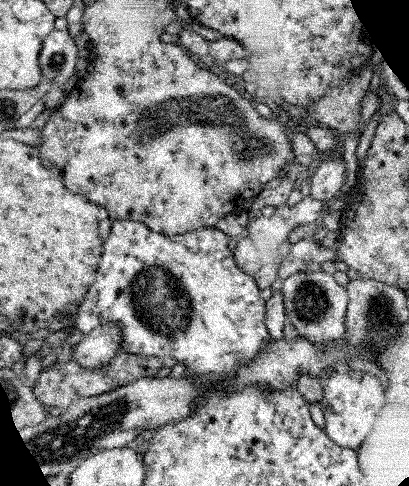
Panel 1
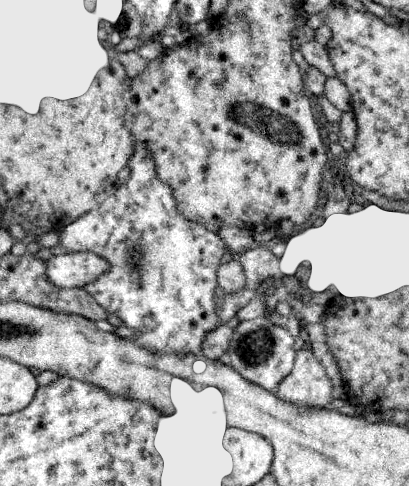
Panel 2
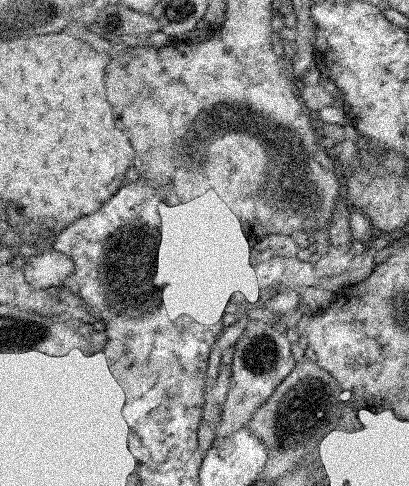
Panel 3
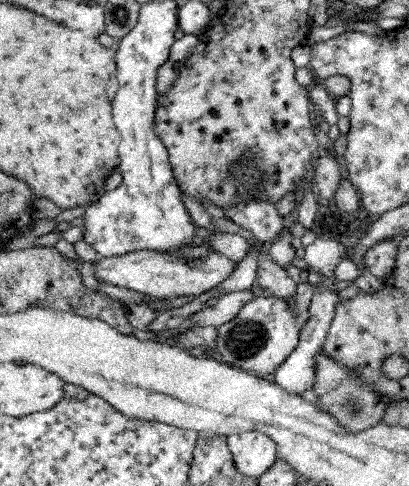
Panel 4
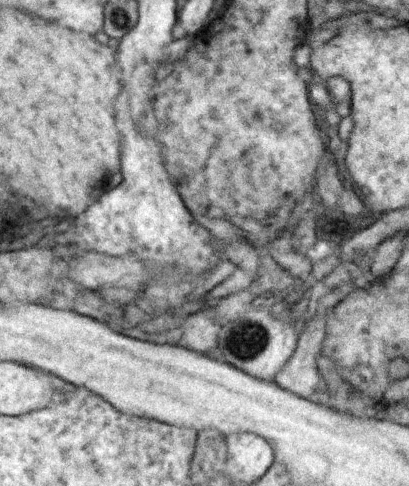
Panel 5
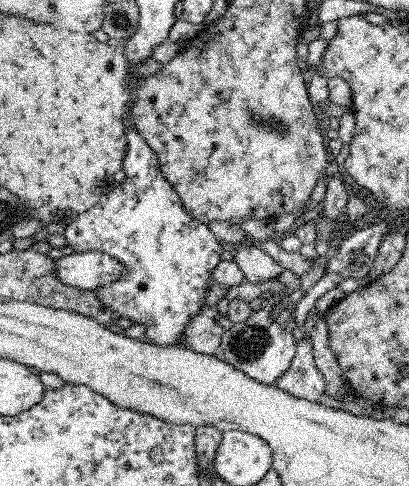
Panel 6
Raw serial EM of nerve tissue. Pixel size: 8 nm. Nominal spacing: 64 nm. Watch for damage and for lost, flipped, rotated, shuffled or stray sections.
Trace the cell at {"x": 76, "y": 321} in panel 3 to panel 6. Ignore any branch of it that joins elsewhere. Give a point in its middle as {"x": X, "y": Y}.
{"x": 23, "y": 275}

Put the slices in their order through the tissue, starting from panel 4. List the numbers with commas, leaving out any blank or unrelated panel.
4, 5, 6, 2, 1, 3

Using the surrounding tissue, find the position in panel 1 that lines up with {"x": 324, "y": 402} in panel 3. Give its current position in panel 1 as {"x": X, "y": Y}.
{"x": 393, "y": 308}

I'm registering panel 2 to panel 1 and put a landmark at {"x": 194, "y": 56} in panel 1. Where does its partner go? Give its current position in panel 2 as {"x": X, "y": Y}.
{"x": 301, "y": 82}

